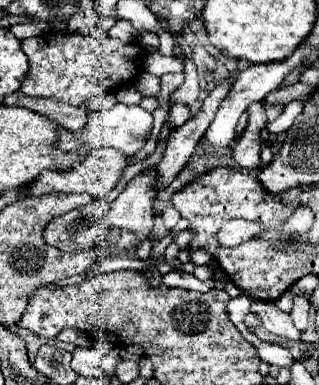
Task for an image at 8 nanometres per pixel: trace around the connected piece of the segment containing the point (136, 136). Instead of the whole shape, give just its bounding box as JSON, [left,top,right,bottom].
[59,103,153,155]

